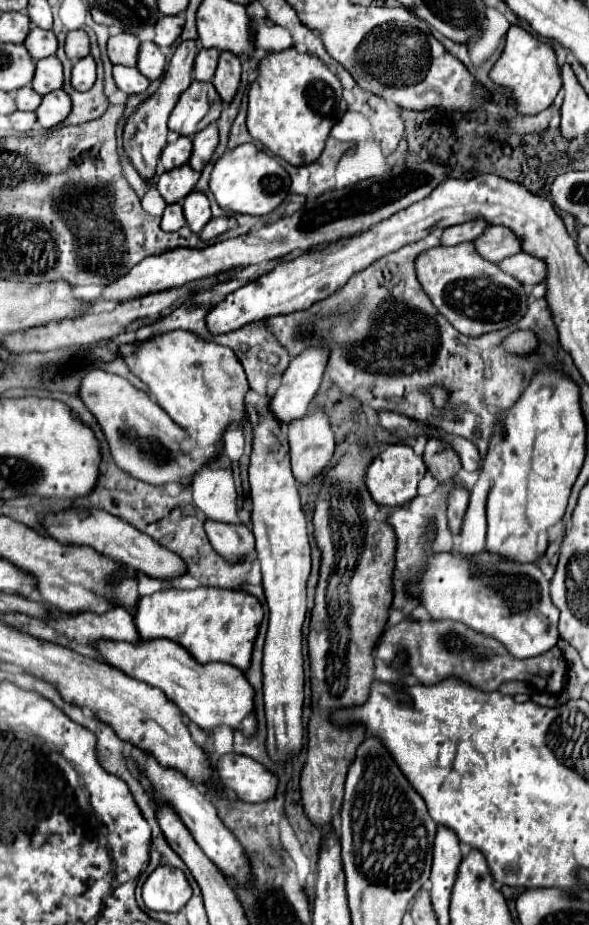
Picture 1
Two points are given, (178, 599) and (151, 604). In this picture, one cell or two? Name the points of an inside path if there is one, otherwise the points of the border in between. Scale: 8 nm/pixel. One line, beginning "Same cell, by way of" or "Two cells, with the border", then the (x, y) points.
Same cell, by way of (164, 602)

